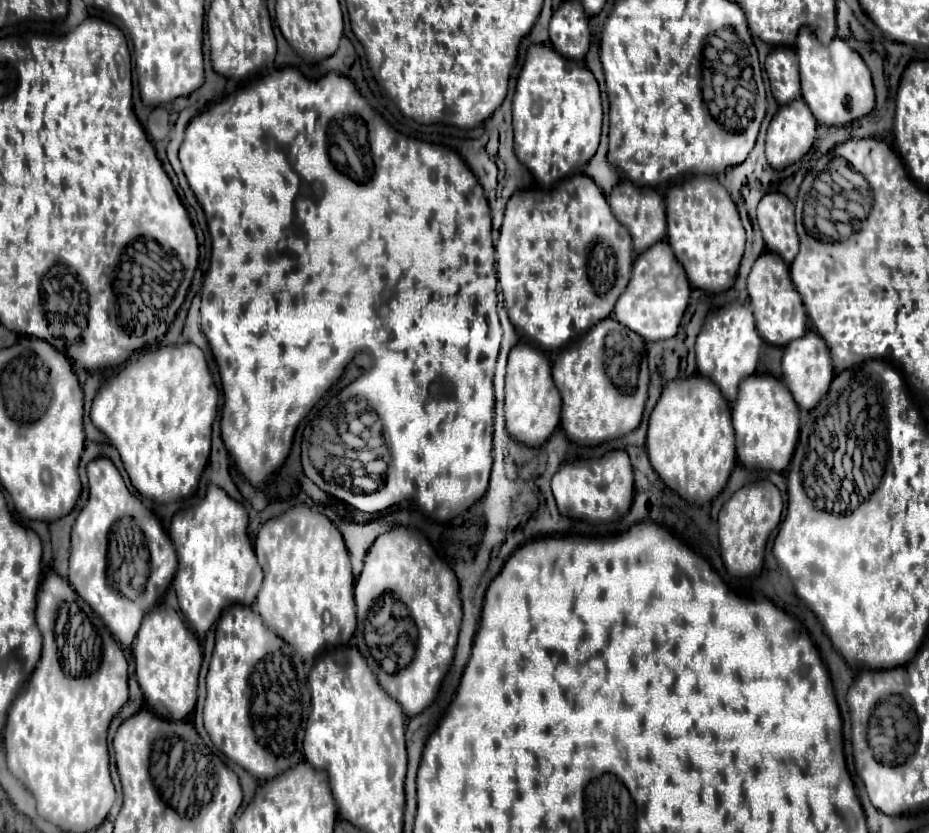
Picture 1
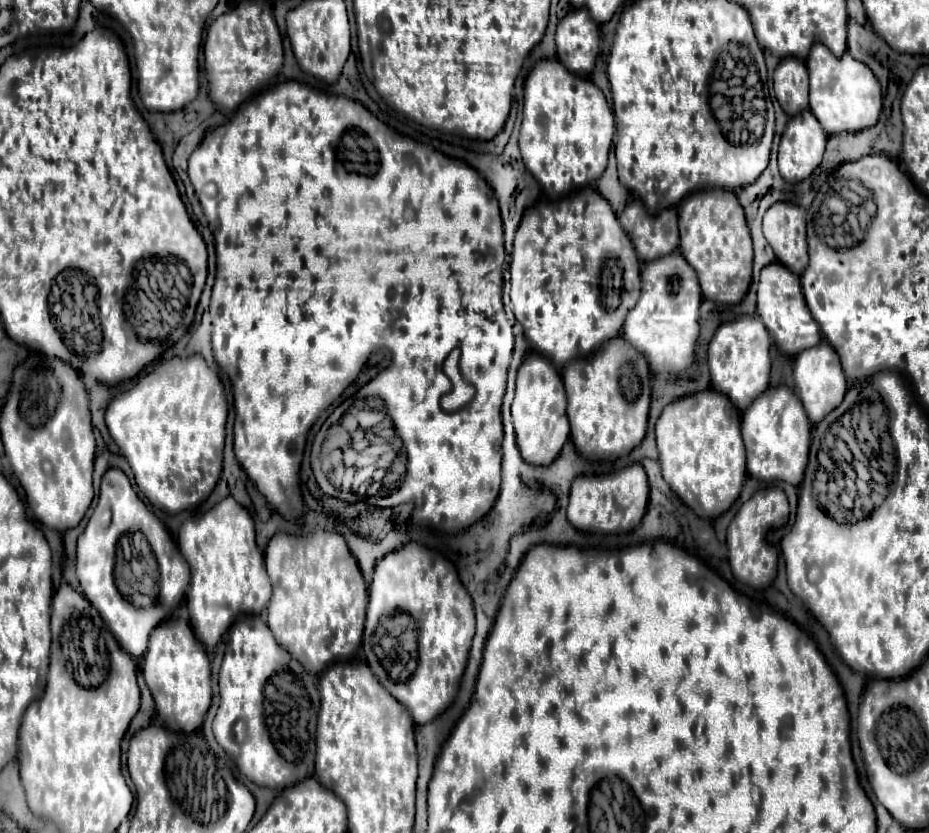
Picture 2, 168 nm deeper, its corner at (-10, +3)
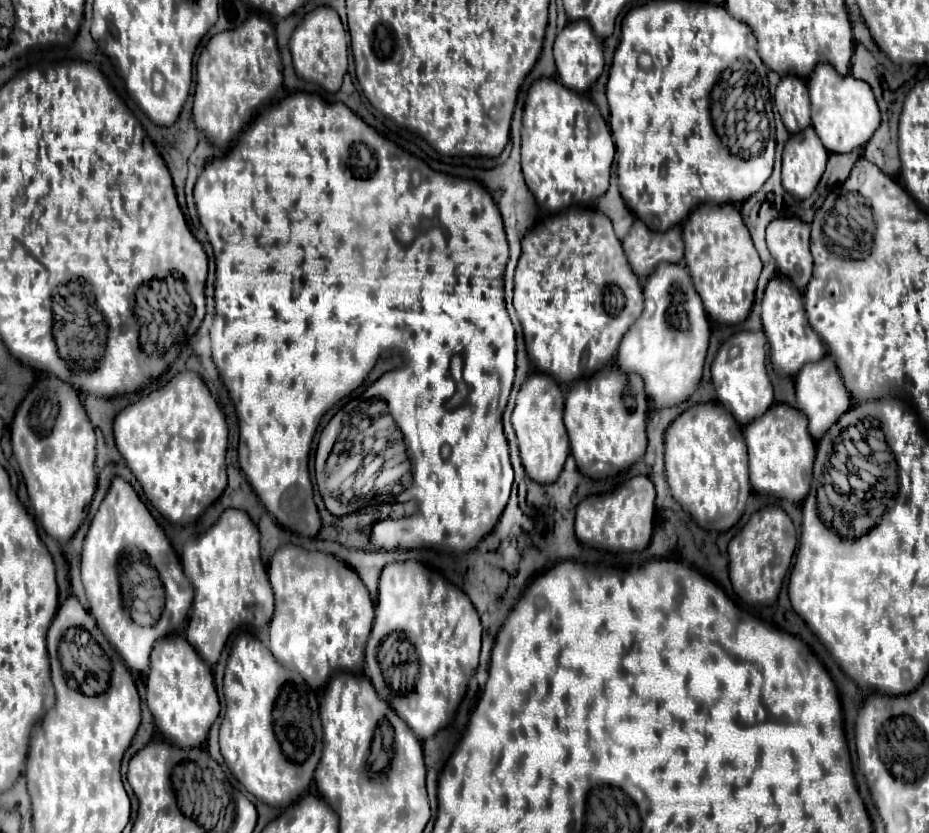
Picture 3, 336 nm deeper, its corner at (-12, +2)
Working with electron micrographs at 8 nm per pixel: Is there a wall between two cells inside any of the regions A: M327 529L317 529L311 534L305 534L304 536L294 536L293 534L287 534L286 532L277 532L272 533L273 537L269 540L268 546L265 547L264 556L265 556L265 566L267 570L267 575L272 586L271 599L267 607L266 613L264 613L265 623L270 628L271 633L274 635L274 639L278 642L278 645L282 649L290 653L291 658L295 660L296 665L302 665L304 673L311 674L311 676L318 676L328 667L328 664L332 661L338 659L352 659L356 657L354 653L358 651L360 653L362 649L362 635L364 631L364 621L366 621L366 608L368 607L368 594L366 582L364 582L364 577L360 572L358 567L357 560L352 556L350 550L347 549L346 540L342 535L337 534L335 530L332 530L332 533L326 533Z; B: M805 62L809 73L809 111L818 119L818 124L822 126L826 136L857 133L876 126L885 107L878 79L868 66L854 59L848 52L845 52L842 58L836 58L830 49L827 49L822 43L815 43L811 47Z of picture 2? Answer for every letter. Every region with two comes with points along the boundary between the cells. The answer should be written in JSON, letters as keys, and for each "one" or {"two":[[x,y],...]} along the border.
{"A":"one","B":"one"}

